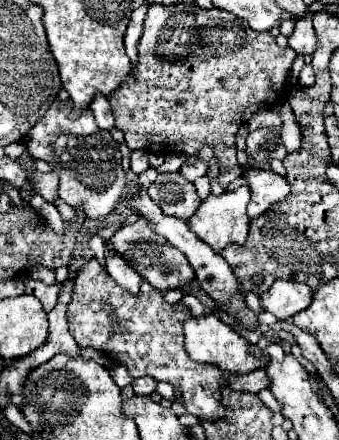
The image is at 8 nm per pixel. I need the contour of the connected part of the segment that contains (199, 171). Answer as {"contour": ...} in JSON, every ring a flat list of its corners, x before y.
{"contour":[[189,156,187,158,187,162,181,166,181,170,179,170,181,174,183,174,183,178,187,178,189,182,193,182,195,178,199,178,199,176,205,176,207,174,207,164,205,162,201,162,199,158,195,158,195,156]]}

